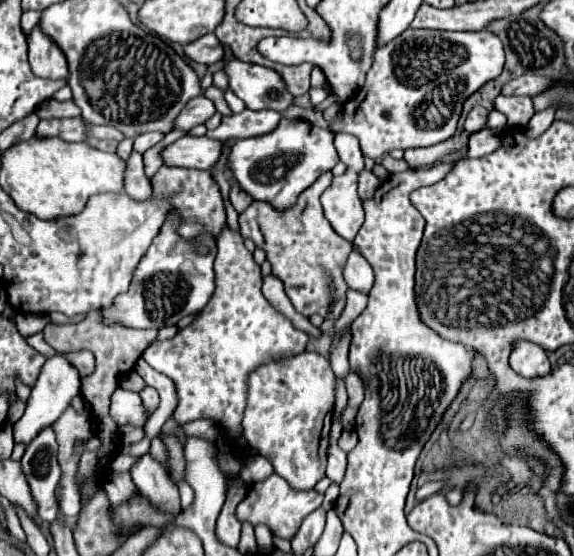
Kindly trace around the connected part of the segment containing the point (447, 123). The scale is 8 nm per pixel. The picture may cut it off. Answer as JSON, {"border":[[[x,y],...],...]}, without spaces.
{"border":[[[406,29],[394,41],[382,45],[376,51],[376,61],[366,77],[364,87],[344,103],[342,115],[328,123],[332,133],[350,133],[360,141],[364,157],[378,161],[392,149],[428,147],[450,139],[458,129],[458,119],[464,101],[474,95],[482,85],[496,79],[504,67],[502,41],[482,29],[472,33],[450,33],[432,29]]]}

